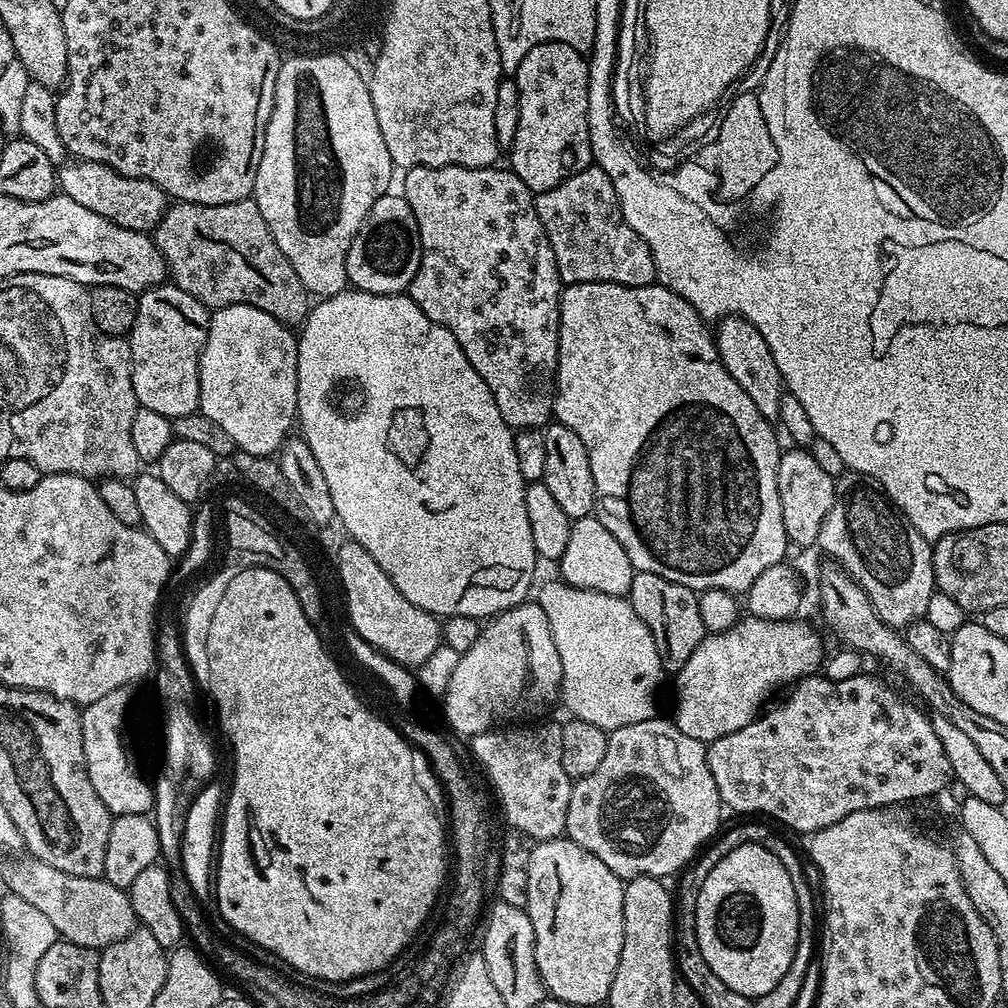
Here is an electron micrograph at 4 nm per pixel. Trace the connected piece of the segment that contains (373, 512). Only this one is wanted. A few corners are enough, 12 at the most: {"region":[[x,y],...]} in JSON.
{"region":[[407,294],[323,297],[299,431],[414,606],[538,557],[514,432]]}

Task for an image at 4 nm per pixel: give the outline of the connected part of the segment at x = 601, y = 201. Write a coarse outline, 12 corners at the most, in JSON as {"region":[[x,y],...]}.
{"region":[[606,170],[535,201],[561,285],[645,288],[654,258]]}

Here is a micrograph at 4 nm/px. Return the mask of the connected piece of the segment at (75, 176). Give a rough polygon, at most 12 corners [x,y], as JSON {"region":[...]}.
{"region":[[73,159],[59,191],[126,230],[169,207],[154,182]]}

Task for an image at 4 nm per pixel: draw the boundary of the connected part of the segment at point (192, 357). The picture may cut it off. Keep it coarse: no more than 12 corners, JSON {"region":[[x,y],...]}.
{"region":[[165,282],[126,339],[137,405],[200,407],[210,310]]}

